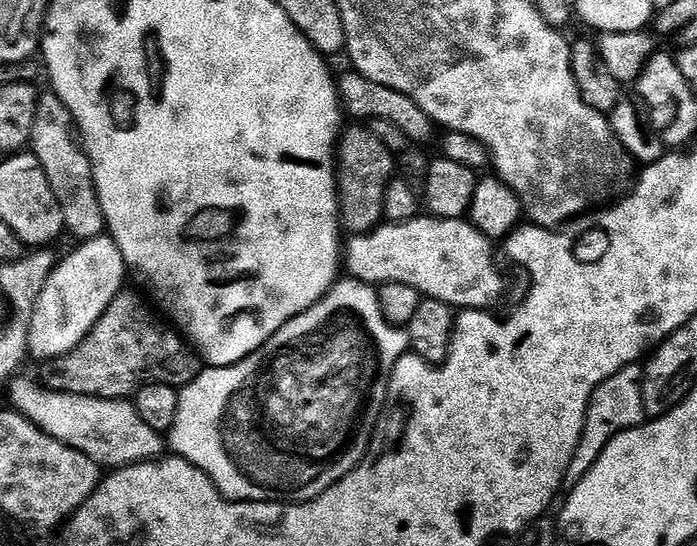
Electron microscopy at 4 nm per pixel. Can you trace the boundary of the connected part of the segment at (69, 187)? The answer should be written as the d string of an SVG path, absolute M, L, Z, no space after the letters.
M54 91L40 92L38 114L34 114L30 151L38 158L38 162L42 162L46 178L50 178L50 186L58 198L58 206L62 206L62 218L67 235L77 236L75 239L80 242L105 235L104 215L98 200L92 163L88 160L83 143L78 139L76 124L72 121L66 102L62 102L62 98L58 98Z

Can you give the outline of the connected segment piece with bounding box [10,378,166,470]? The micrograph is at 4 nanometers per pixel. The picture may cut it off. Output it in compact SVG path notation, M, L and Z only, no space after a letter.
M13 379L10 384L11 407L44 432L58 438L66 446L86 454L105 469L115 470L132 464L151 462L166 448L165 437L151 429L139 416L137 405L127 399L99 400L93 396L51 392L37 381L36 385L32 380L20 379Z

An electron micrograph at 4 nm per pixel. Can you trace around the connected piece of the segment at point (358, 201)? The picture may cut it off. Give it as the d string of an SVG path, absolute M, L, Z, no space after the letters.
M367 126L345 127L336 145L336 194L340 197L340 222L348 234L373 231L384 220L386 186L394 178L398 164L394 155Z

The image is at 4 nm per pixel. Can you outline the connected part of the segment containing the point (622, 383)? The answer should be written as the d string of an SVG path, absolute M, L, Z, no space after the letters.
M639 363L626 366L618 374L604 380L596 388L596 393L592 395L592 401L588 407L586 416L586 426L582 432L578 450L574 450L574 458L570 460L570 466L564 475L565 485L577 484L598 462L602 450L606 450L609 442L620 432L625 432L631 428L639 428L645 423L646 413L644 410L644 399L642 398L642 386L644 385L644 370Z

